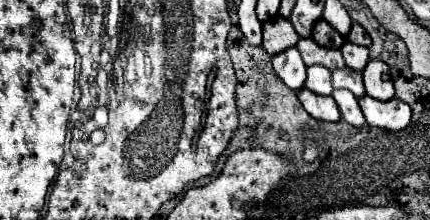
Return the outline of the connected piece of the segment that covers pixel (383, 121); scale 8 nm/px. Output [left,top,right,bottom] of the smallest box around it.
[359,95,411,131]

